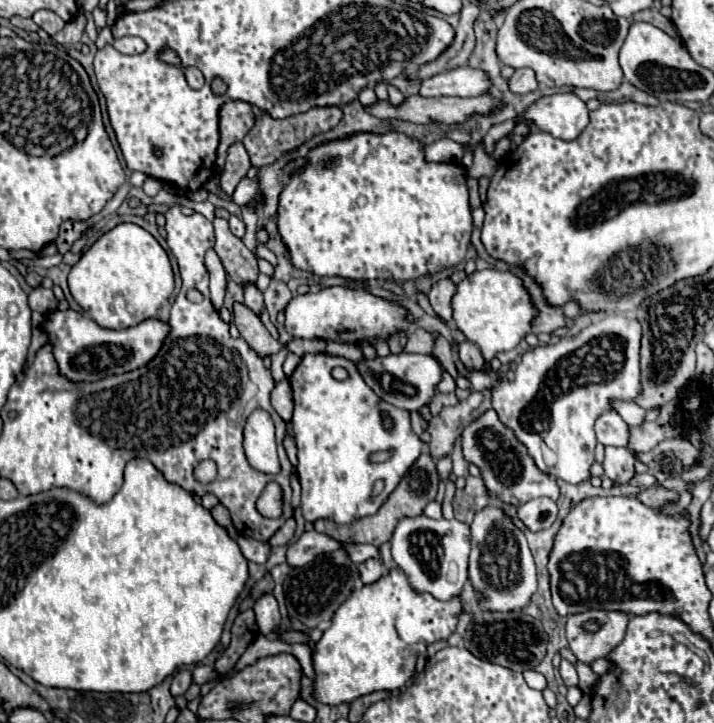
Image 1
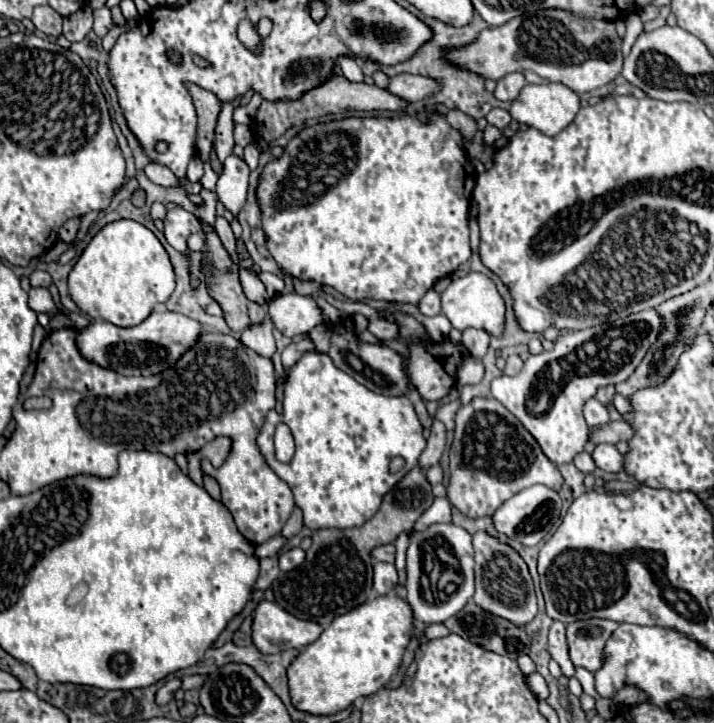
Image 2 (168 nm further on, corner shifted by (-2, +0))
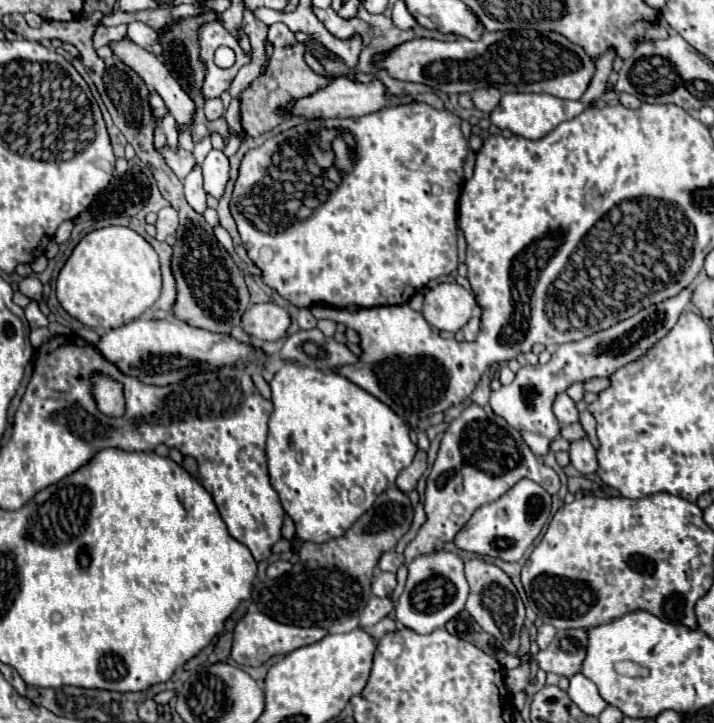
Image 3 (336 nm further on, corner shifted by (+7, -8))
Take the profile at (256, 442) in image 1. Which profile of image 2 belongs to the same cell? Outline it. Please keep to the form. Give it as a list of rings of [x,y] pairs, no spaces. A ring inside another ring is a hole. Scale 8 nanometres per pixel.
[[[313,351],[305,353],[287,371],[283,385],[283,411],[269,411],[265,425],[261,427],[261,433],[257,437],[257,445],[267,459],[267,465],[291,487],[295,505],[303,511],[305,527],[315,531],[323,527],[359,527],[367,521],[367,515],[373,517],[381,505],[383,495],[417,465],[417,459],[425,449],[425,439],[423,427],[407,397],[377,395],[375,391],[369,391],[365,385],[357,383],[345,371],[337,369],[329,355]],[[277,423],[285,423],[295,437],[295,455],[289,463],[277,461],[273,453],[273,433]],[[395,455],[403,455],[405,467],[399,473],[389,473],[389,463]]]

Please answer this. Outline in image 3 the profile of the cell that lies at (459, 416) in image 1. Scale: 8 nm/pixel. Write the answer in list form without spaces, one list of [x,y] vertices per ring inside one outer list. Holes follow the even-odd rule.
[[[418,451],[414,461],[406,469],[400,471],[400,475],[396,479],[398,489],[402,489],[404,493],[410,493],[416,487],[420,475],[426,471],[426,467],[428,467],[428,455],[426,455],[426,451]]]

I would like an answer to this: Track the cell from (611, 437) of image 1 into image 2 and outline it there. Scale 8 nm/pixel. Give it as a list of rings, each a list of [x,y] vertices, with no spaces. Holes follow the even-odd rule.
[[[589,399],[583,407],[583,415],[585,415],[585,421],[589,427],[599,427],[599,425],[605,425],[609,423],[609,413],[607,409],[597,401],[597,399]]]

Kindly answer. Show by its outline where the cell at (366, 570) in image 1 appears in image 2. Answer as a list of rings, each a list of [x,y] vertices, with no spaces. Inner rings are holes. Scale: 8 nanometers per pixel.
[[[375,561],[373,571],[375,571],[375,575],[373,575],[373,587],[375,587],[375,591],[381,593],[381,595],[391,593],[395,583],[397,583],[397,569],[395,569],[395,565]]]

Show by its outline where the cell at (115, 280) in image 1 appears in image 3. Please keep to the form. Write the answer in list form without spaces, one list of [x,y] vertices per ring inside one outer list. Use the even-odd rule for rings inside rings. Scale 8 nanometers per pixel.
[[[104,227],[88,233],[72,251],[56,281],[60,305],[92,329],[118,329],[150,309],[162,289],[160,261],[152,245],[128,227]]]

